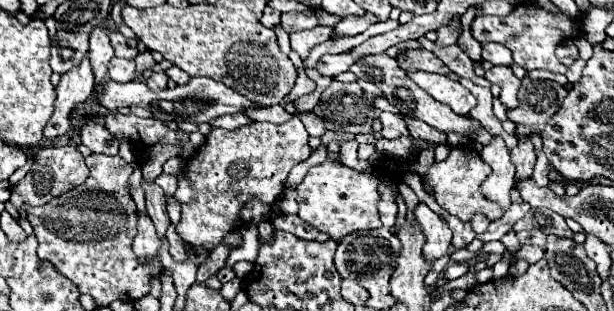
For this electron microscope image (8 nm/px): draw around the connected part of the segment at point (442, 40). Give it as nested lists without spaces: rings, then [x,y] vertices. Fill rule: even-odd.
[[[452,17],[452,21],[450,21],[448,25],[442,25],[440,29],[436,29],[436,33],[438,33],[436,45],[438,45],[438,47],[456,45],[456,41],[458,41],[458,37],[460,37],[460,31],[462,31],[460,17]]]

